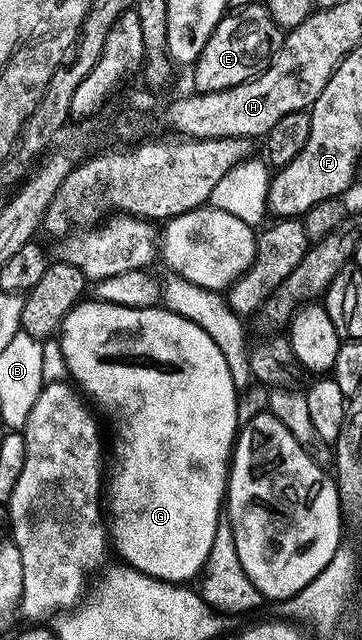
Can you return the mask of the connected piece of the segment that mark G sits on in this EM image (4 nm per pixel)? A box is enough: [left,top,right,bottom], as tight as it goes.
[58,298,241,584]

